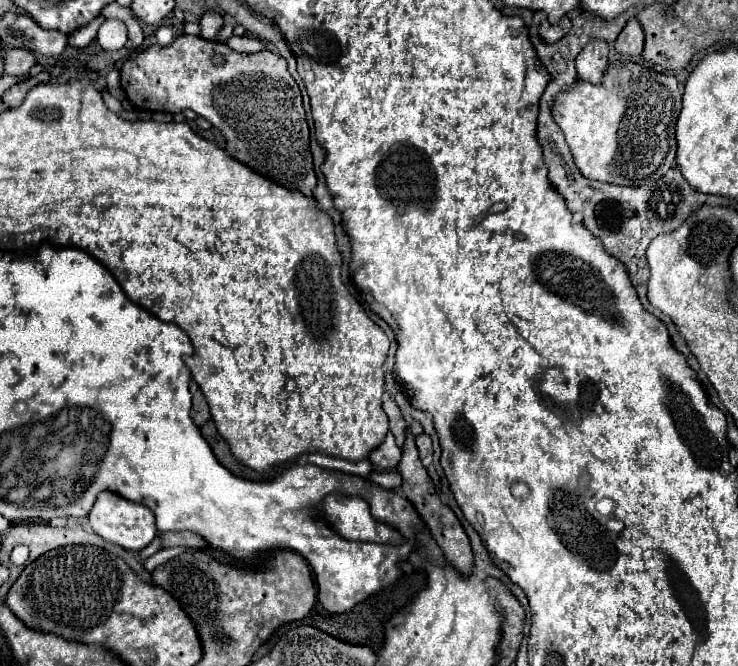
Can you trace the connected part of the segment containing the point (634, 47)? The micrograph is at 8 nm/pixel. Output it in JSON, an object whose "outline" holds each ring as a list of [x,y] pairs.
{"outline":[[[630,19],[622,29],[622,33],[618,35],[614,49],[624,57],[636,57],[642,53],[642,47],[644,47],[644,31],[638,19]]]}

